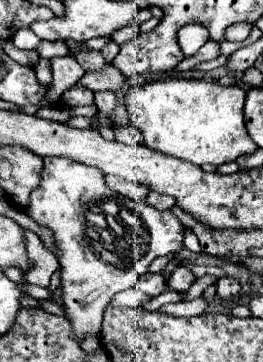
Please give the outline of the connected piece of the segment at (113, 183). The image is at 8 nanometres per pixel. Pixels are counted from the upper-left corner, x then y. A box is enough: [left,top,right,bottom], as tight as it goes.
[103,175,149,201]

